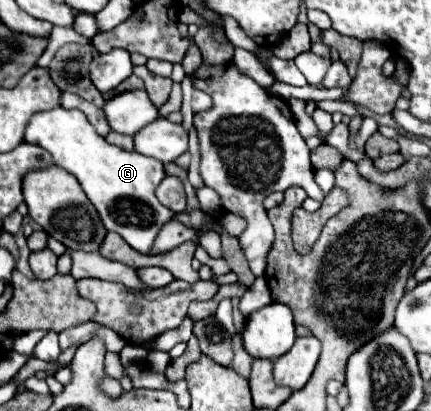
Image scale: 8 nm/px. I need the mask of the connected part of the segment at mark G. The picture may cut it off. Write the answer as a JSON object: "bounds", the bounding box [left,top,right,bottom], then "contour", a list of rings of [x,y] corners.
{"bounds":[24,106,174,254],"contour":[[[62,106],[34,114],[28,122],[24,140],[46,148],[52,154],[56,166],[68,170],[78,178],[82,190],[96,206],[108,230],[118,232],[134,250],[150,254],[158,232],[174,216],[174,212],[162,206],[154,194],[156,186],[166,176],[162,162],[142,156],[134,150],[128,152],[108,144],[102,136],[96,134],[84,112],[64,110]]]}

